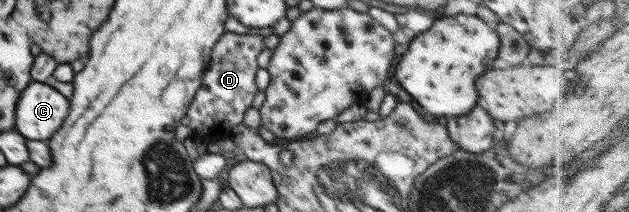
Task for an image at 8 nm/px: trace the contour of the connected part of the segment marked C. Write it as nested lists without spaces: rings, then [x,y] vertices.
[[[30,83],[18,101],[16,129],[26,139],[50,139],[62,127],[70,103],[56,89],[44,83]]]

